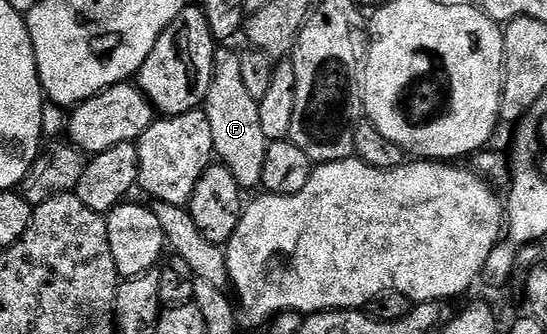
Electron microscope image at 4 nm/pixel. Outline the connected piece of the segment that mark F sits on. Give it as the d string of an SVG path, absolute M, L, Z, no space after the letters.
M219 47L215 51L213 79L207 92L205 112L209 127L213 130L213 147L215 157L237 179L240 190L259 189L262 186L261 171L265 171L265 151L269 144L265 131L261 131L259 103L249 95L241 75L241 59L231 47Z

